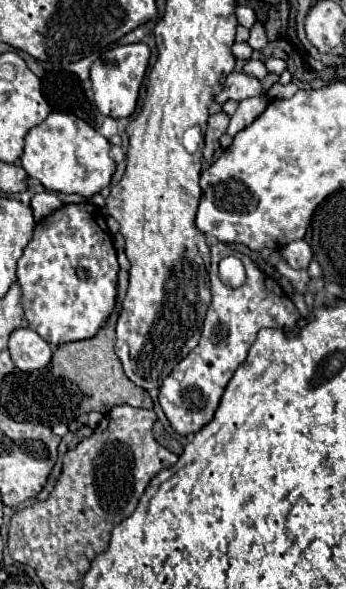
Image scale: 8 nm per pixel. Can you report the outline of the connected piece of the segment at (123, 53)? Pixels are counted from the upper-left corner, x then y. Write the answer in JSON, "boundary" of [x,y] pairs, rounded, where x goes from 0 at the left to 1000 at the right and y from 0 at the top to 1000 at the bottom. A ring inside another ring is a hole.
{"boundary":[[[379,73],[332,80],[309,90],[298,90],[269,110],[263,110],[263,141],[269,141],[269,171],[280,185],[327,202],[373,199],[402,168],[402,151],[419,131],[431,110],[431,80],[419,73]]]}

